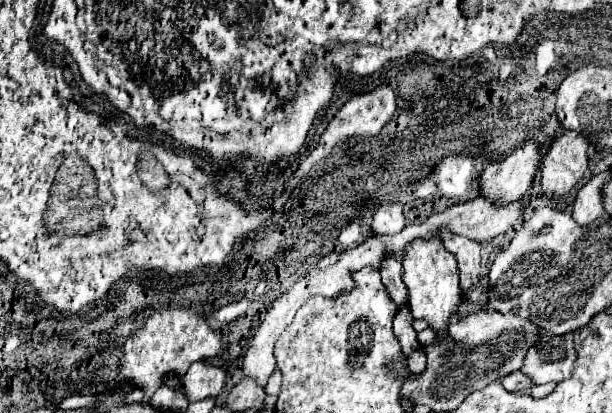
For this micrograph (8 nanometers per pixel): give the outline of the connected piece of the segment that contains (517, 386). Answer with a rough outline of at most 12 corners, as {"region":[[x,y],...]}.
{"region":[[512,372],[500,382],[508,392],[526,393],[534,387],[522,372]]}

